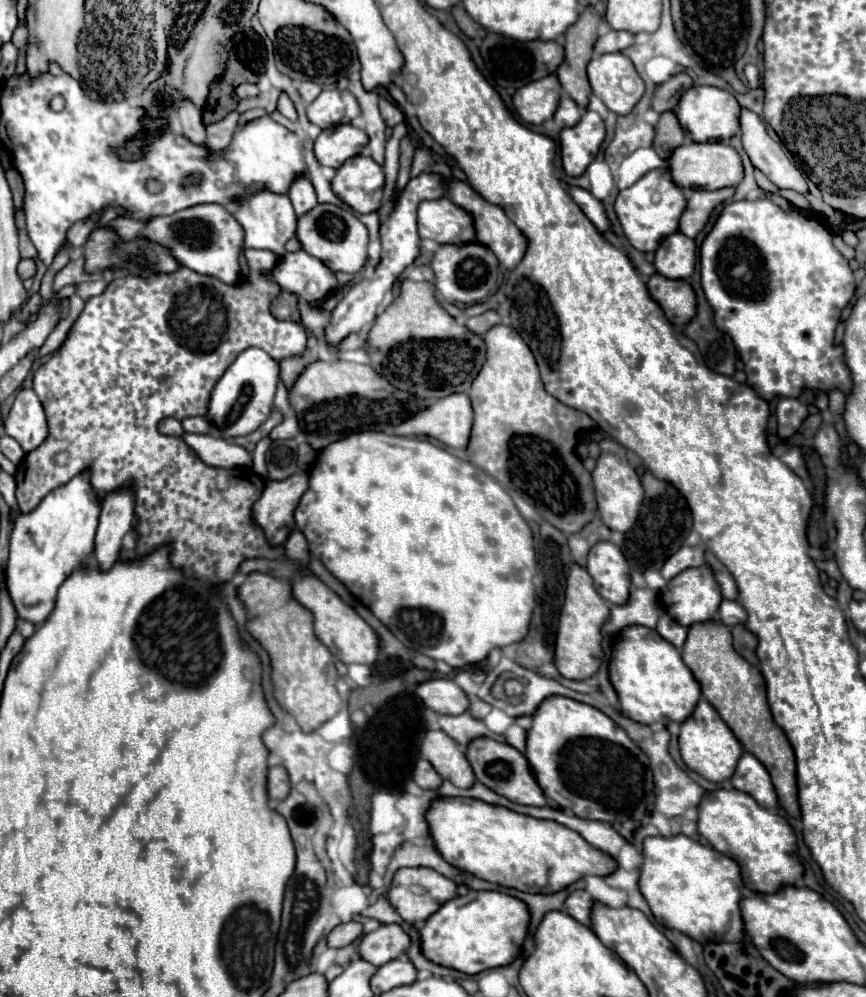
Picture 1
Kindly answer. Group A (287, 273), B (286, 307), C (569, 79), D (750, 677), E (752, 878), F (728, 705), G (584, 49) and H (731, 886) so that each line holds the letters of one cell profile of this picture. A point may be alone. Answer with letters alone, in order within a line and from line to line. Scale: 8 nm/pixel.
A
B
C G
D F
E
H

